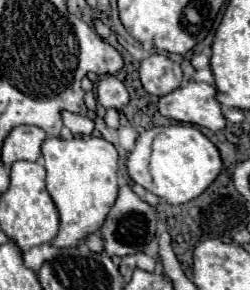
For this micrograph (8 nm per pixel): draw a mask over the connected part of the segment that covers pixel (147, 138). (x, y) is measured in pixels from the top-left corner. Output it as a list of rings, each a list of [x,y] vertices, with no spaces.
[[[185,124],[145,130],[143,134],[139,134],[135,150],[127,160],[127,172],[131,180],[153,192],[167,204],[185,204],[189,200],[195,200],[219,176],[221,168],[223,162],[215,144],[201,130]]]

